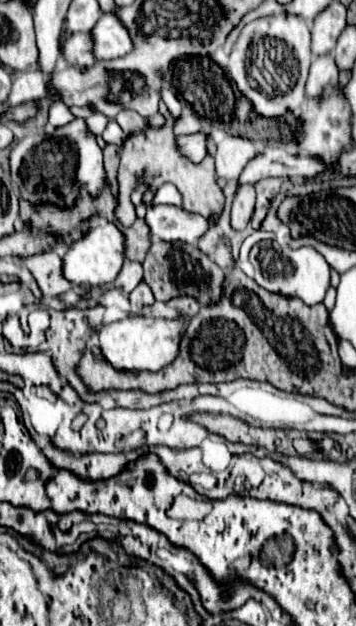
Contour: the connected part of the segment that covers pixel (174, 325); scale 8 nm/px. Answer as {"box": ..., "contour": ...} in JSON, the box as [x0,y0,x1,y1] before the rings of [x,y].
{"box":[99,317,185,371],"contour":[[[127,317],[109,325],[103,325],[99,331],[101,351],[105,359],[123,371],[161,371],[173,363],[179,355],[179,345],[185,333],[183,319],[165,319],[165,317]]]}

